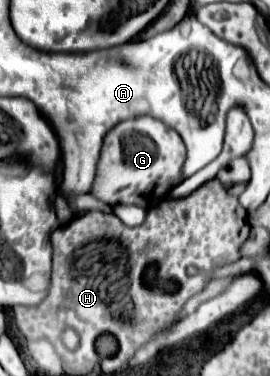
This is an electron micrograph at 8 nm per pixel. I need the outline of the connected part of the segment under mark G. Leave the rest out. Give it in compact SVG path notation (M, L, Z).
M148 116L124 120L104 136L98 172L90 194L108 206L136 204L148 208L154 196L154 204L162 202L166 194L180 182L184 160L186 146L176 130L170 130L164 122Z

